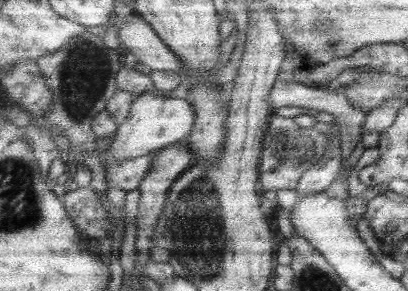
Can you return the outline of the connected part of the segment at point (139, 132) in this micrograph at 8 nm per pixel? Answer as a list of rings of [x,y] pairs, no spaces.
[[[145,93],[137,97],[128,119],[119,124],[115,138],[111,141],[107,152],[101,157],[103,165],[110,165],[114,161],[136,159],[157,150],[183,141],[195,129],[197,113],[194,105],[188,98],[164,98]]]

